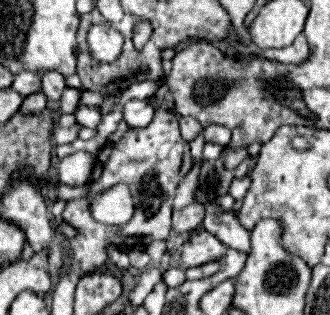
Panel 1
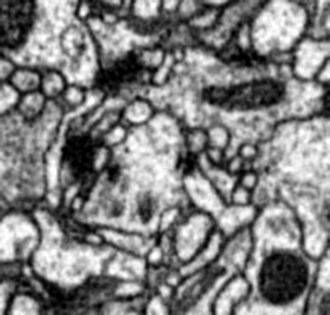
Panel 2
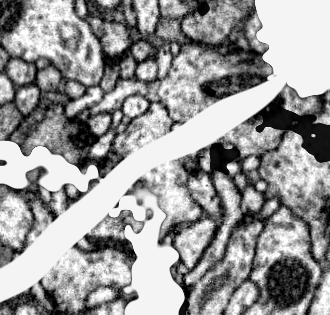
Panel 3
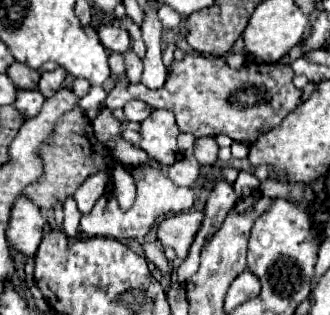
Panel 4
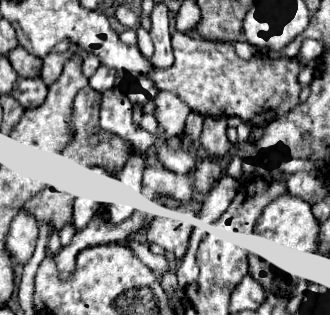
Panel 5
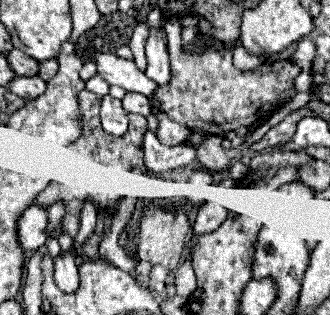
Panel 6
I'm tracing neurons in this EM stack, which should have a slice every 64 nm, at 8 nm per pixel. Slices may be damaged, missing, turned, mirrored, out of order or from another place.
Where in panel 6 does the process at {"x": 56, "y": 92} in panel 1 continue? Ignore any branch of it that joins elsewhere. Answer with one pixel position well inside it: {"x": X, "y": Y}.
{"x": 49, "y": 69}

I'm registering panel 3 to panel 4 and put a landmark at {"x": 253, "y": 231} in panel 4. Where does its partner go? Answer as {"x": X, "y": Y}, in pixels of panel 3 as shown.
{"x": 259, "y": 239}

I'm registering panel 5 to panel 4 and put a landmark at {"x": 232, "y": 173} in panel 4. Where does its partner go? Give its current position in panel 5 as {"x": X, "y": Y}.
{"x": 236, "y": 163}

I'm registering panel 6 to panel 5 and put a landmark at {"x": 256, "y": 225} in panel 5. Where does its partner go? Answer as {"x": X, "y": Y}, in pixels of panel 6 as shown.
{"x": 251, "y": 244}

